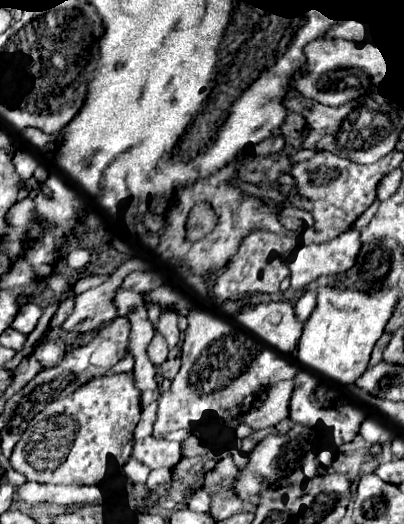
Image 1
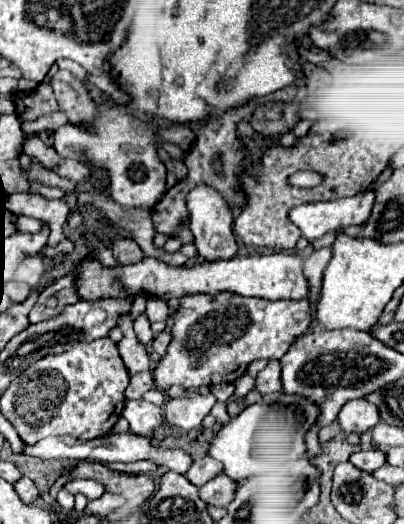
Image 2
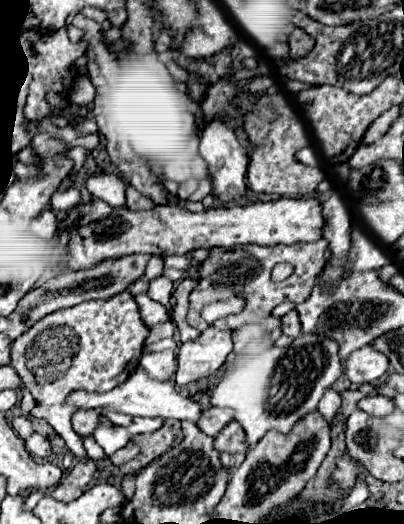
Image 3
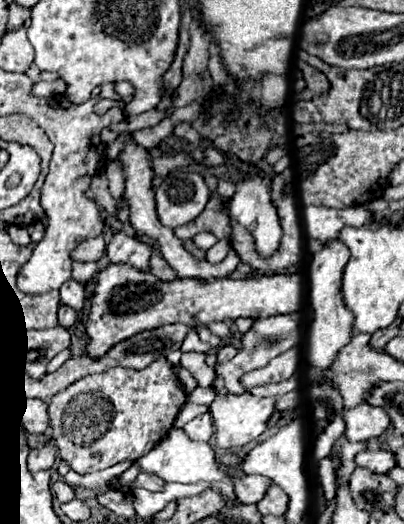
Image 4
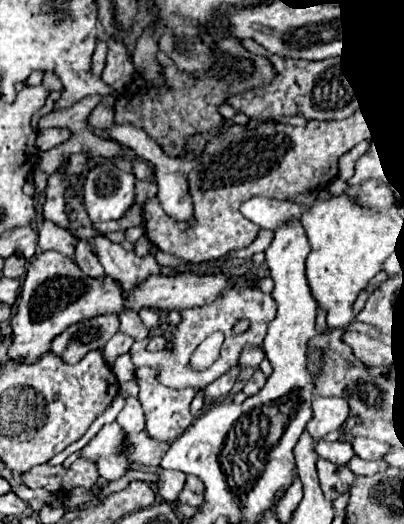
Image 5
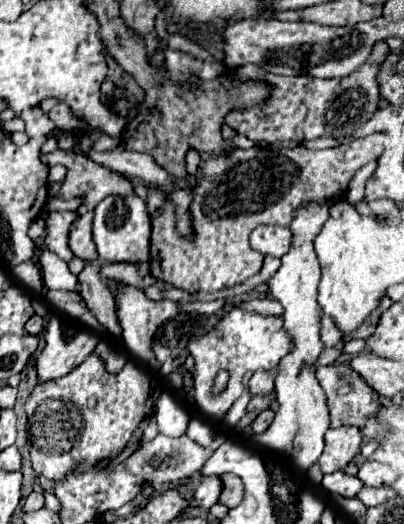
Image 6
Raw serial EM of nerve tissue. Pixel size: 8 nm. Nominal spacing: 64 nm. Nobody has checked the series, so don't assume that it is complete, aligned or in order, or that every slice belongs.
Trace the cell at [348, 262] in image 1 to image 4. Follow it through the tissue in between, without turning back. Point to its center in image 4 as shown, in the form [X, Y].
[319, 223]

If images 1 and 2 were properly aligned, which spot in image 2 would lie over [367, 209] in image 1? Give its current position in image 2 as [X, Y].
[385, 171]

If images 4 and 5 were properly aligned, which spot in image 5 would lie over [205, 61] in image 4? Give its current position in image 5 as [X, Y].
[123, 53]

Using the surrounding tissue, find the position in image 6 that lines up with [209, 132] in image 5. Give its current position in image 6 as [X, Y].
[219, 158]

